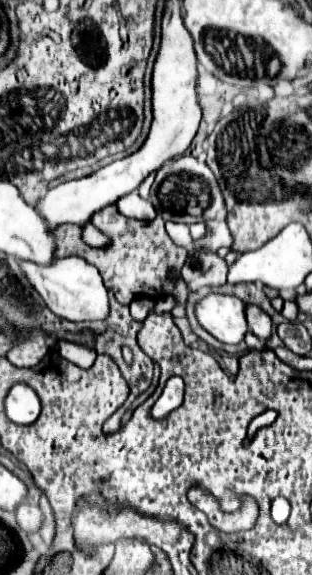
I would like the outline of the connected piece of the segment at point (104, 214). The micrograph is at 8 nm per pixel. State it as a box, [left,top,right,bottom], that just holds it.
[55,204,189,304]

